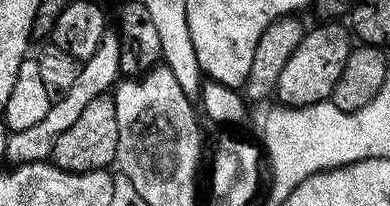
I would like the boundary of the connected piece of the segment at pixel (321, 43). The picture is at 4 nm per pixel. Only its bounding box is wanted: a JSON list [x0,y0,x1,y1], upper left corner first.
[276,21,352,107]

